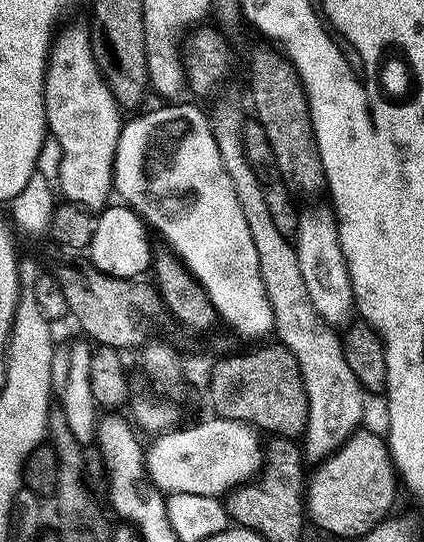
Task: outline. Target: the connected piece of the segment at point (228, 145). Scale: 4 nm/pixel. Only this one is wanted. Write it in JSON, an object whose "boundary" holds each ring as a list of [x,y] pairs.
{"boundary":[[[223,104],[211,114],[212,138],[217,140],[221,162],[226,175],[232,181],[233,192],[249,225],[250,236],[256,245],[258,266],[262,282],[269,296],[274,314],[274,333],[278,341],[293,352],[301,369],[302,383],[305,384],[306,399],[309,400],[309,420],[301,439],[301,449],[306,459],[322,460],[337,451],[360,427],[364,421],[365,392],[347,364],[344,343],[332,327],[319,316],[306,291],[305,280],[301,277],[299,258],[294,245],[277,231],[269,208],[265,203],[263,186],[257,180],[244,155],[243,123],[245,115],[233,104]]]}

